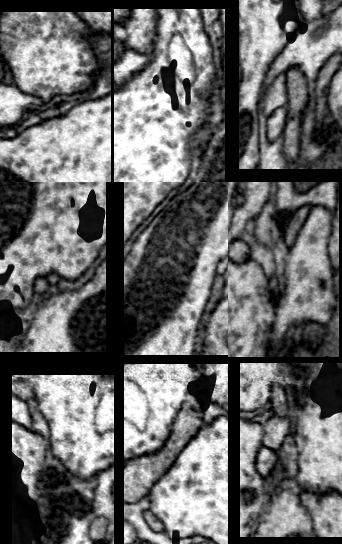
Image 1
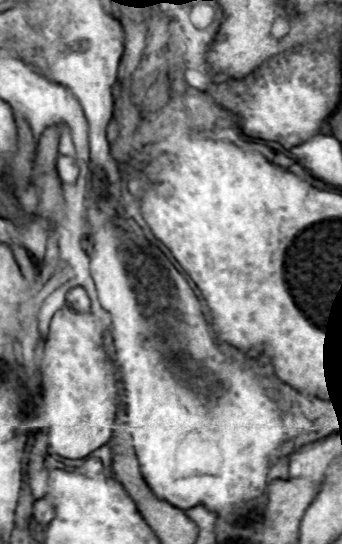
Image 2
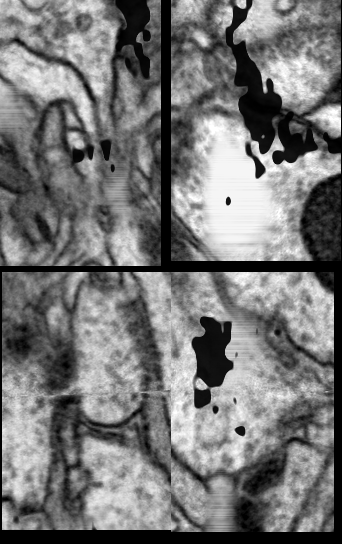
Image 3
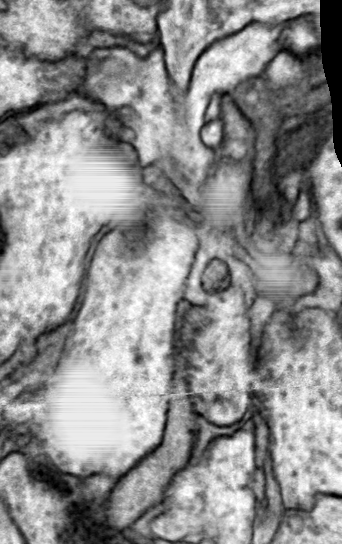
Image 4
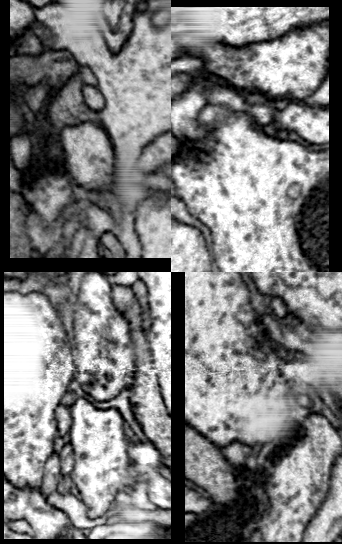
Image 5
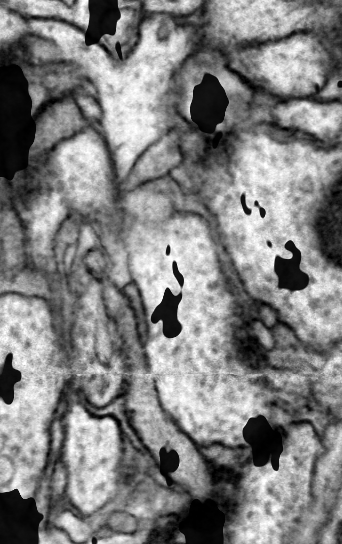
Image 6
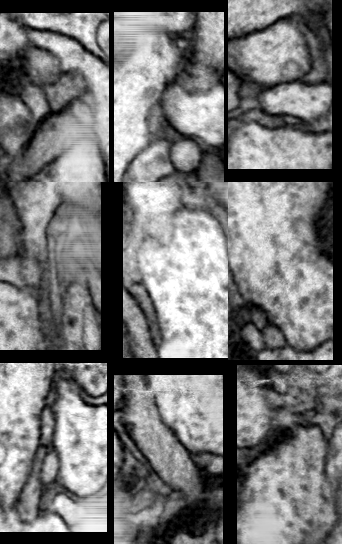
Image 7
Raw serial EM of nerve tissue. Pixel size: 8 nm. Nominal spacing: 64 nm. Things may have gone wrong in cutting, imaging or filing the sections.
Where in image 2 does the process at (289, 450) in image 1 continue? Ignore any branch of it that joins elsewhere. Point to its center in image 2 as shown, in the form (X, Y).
(25, 509)

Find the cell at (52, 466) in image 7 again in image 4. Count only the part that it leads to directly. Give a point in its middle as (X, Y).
(258, 479)

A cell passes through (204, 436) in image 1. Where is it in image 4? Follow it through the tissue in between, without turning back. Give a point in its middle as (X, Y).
(228, 510)

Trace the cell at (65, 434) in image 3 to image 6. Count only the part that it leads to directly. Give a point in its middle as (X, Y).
(57, 430)

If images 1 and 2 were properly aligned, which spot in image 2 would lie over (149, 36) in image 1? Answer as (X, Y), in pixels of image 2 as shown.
(190, 78)

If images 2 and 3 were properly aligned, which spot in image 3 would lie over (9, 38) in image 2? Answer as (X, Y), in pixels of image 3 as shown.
(7, 18)

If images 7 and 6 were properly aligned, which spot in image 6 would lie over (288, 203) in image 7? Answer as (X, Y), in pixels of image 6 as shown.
(294, 207)

